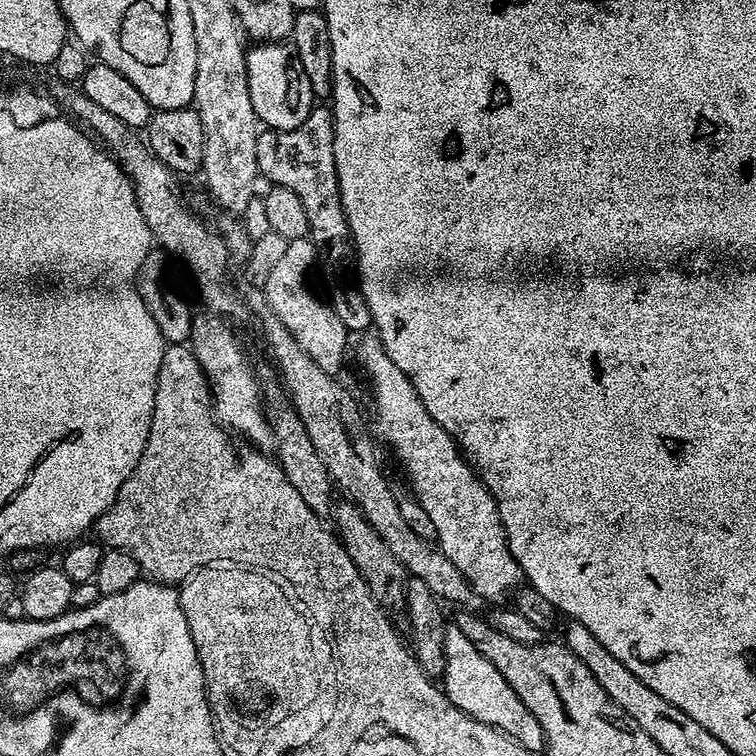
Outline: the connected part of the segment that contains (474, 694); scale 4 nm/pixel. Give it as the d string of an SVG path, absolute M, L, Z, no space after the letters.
M445 627L444 656L448 661L444 667L442 687L450 702L458 706L458 710L500 729L507 736L513 736L533 754L545 751L544 731L538 724L538 718L534 718L534 714L530 714L530 710L526 708L526 702L522 702L522 698L514 694L510 682L506 682L506 678L498 672L498 666L494 666L490 658L478 654L478 649L470 643L470 638L466 638L466 634L462 634L460 628Z

